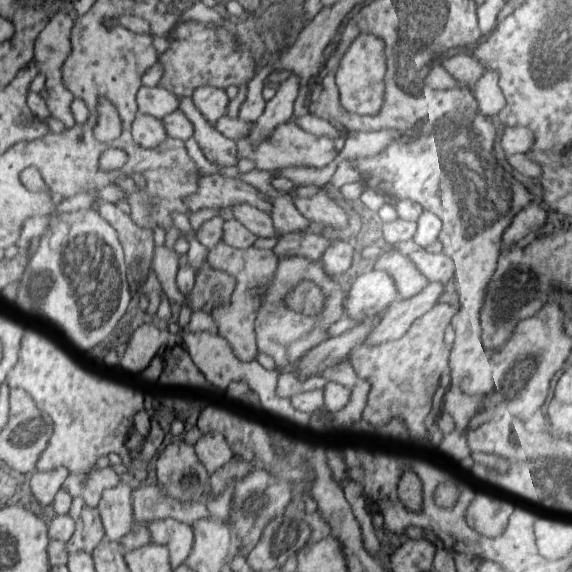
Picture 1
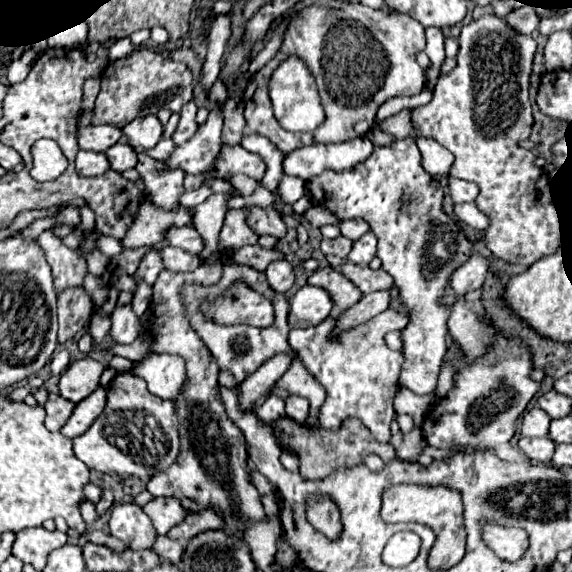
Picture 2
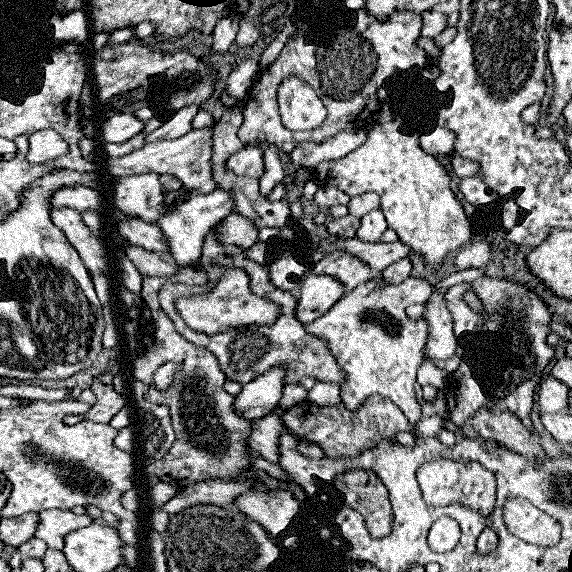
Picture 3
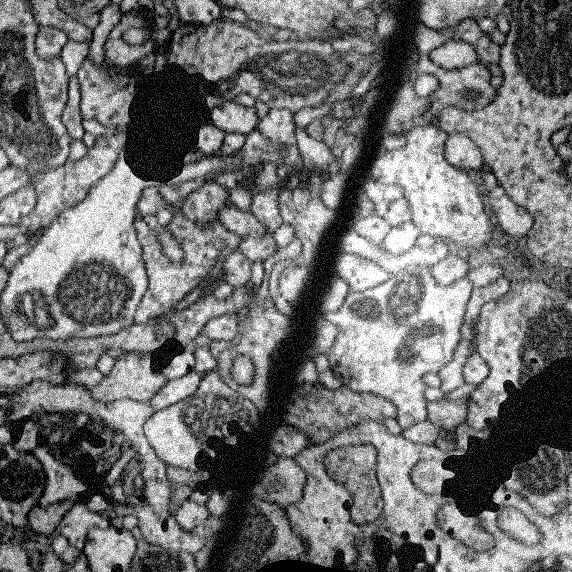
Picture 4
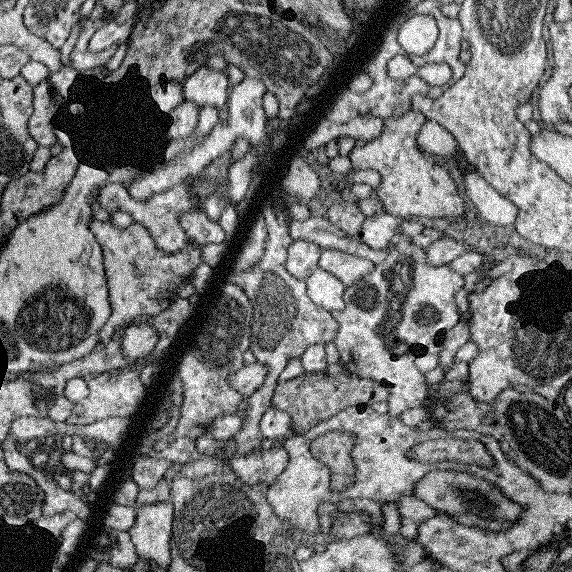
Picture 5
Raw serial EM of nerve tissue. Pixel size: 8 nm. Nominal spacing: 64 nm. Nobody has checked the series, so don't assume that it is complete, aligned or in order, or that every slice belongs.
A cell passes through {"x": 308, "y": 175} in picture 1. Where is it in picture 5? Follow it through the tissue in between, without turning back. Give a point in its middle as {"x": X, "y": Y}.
{"x": 21, "y": 318}

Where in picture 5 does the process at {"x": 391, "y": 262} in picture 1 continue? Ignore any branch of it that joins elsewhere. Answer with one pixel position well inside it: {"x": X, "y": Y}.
{"x": 348, "y": 269}

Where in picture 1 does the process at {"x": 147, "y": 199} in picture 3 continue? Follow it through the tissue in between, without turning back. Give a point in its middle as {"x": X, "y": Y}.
{"x": 221, "y": 151}

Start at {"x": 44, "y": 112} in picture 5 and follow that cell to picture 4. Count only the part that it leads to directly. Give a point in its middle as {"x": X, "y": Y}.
{"x": 73, "y": 121}

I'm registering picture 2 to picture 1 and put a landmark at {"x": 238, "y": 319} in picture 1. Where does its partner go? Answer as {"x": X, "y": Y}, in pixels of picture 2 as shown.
{"x": 191, "y": 338}

